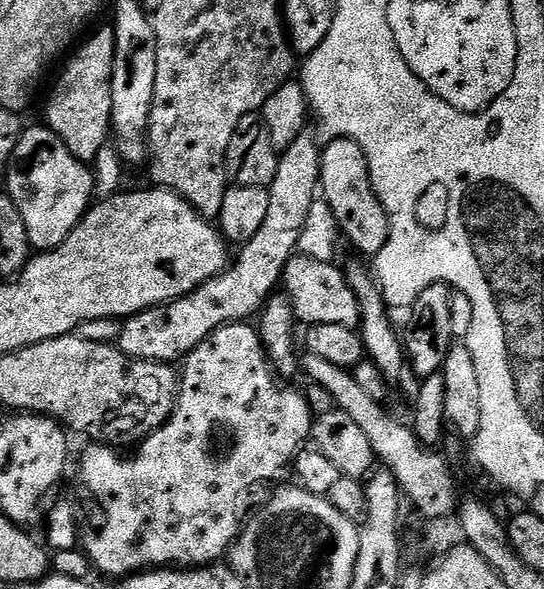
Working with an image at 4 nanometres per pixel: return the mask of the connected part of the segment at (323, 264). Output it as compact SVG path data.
M296 253L291 256L287 267L283 270L281 280L286 294L290 296L295 318L300 324L310 325L345 325L346 327L358 328L359 302L349 285L344 268L335 267L334 262L317 260L305 254Z

